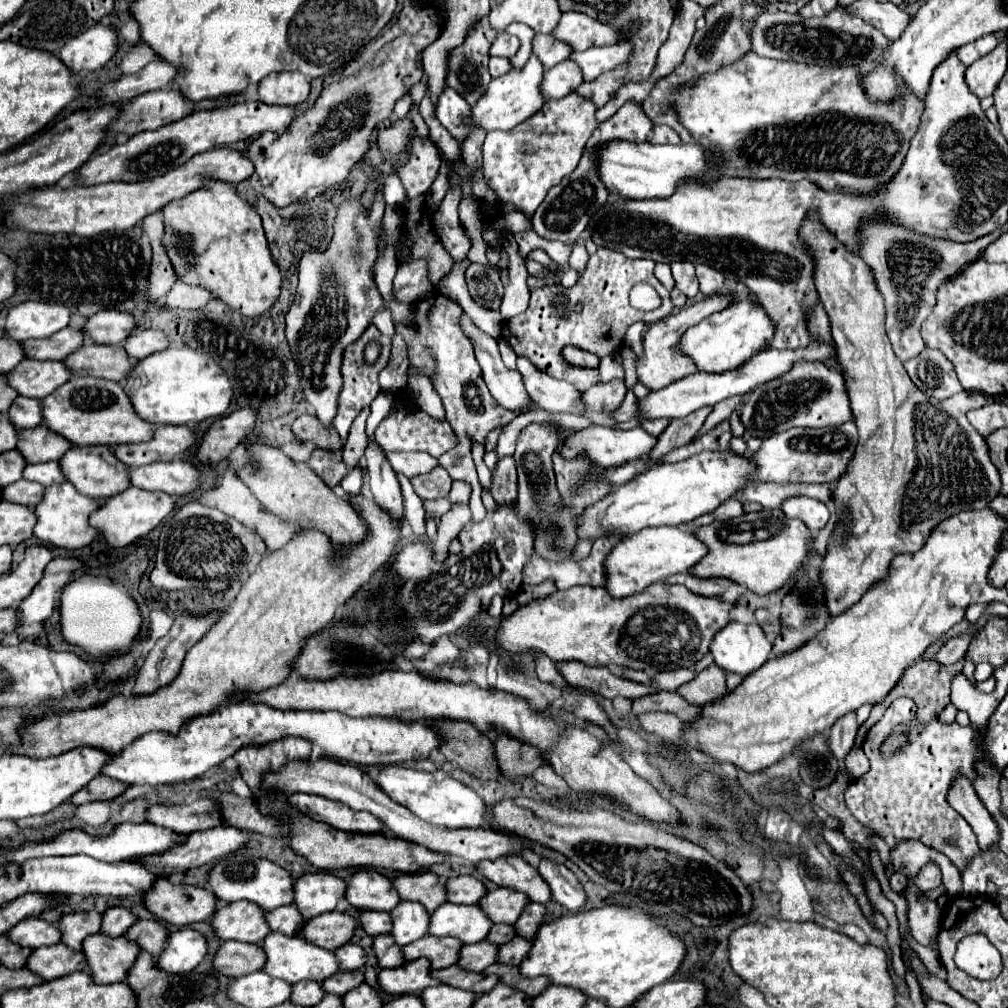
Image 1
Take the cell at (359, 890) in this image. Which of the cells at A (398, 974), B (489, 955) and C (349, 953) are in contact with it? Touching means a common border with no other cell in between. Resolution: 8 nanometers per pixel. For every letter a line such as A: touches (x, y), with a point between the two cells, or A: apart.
A: apart
B: apart
C: apart

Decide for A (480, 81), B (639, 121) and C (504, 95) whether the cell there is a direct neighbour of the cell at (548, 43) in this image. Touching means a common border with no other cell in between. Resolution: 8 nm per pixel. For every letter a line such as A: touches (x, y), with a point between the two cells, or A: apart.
A: apart
B: apart
C: touches (538, 61)

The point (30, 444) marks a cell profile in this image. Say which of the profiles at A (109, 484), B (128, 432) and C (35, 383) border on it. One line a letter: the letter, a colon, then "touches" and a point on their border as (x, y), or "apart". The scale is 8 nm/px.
A: touches (65, 453)
B: touches (58, 433)
C: apart

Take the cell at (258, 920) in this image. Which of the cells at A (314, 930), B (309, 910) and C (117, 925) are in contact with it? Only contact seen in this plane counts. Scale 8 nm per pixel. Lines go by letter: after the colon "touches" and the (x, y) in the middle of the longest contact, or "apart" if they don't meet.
A: apart
B: apart
C: apart

